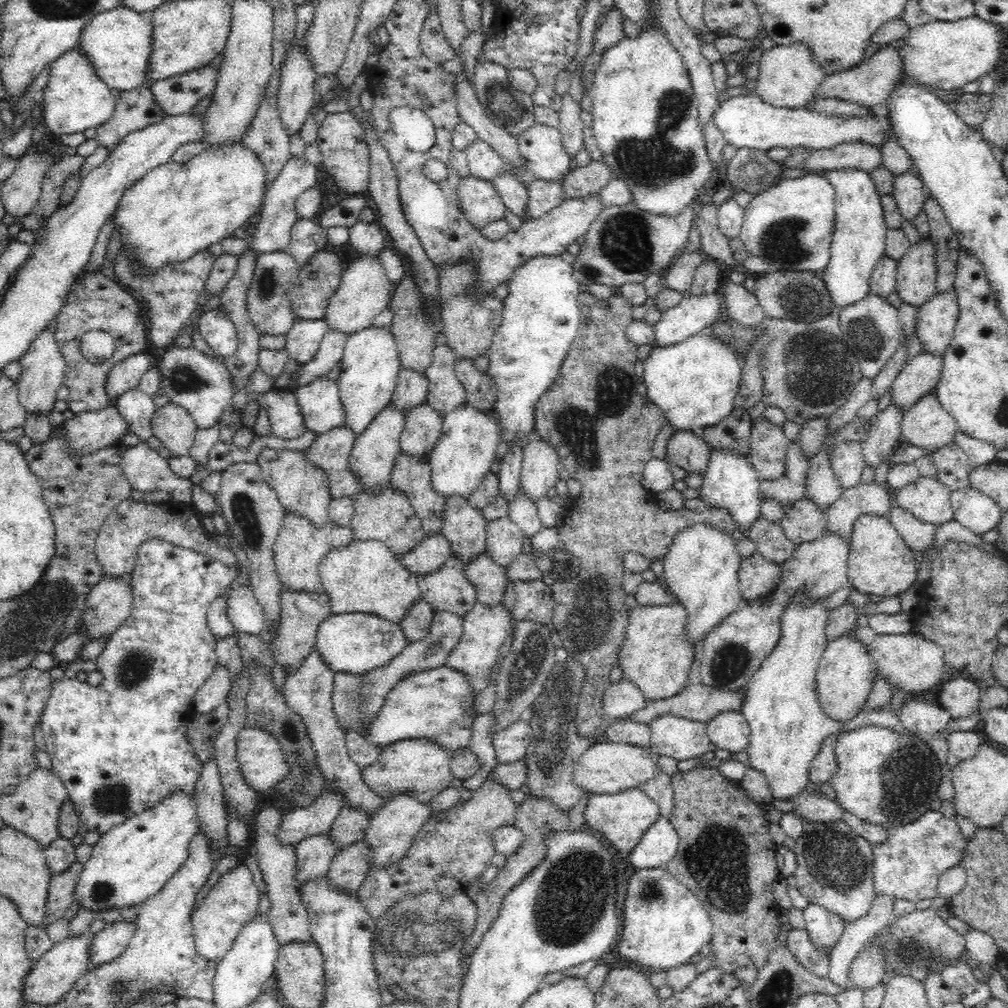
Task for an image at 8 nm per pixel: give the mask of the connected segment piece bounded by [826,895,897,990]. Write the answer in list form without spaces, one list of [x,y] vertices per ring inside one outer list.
[[[880,895],[873,899],[868,912],[864,914],[864,916],[860,916],[860,918],[856,918],[856,920],[852,920],[850,923],[845,923],[843,928],[843,932],[840,935],[830,950],[830,965],[829,972],[826,977],[830,979],[830,981],[836,983],[840,990],[846,990],[851,986],[850,978],[850,968],[852,968],[852,962],[856,960],[856,956],[858,953],[866,946],[876,934],[878,934],[886,925],[890,924],[890,922],[897,916],[897,913],[894,910],[894,904],[896,900],[894,897],[888,895]]]

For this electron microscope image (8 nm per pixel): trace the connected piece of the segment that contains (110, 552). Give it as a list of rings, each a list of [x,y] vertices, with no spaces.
[[[132,497],[123,500],[106,517],[96,537],[95,555],[103,568],[103,574],[122,576],[132,572],[140,546],[151,538],[161,538],[174,546],[192,549],[207,554],[231,567],[237,564],[234,551],[220,547],[211,535],[204,531],[198,513],[191,503],[178,503],[166,500],[162,503],[147,503]]]

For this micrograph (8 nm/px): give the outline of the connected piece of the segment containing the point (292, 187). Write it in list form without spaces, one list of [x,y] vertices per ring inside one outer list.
[[[290,154],[286,164],[282,166],[280,174],[272,180],[270,186],[267,186],[264,204],[259,213],[260,218],[258,218],[253,234],[248,236],[246,250],[257,255],[264,252],[286,251],[291,240],[291,229],[299,218],[296,213],[296,200],[302,192],[316,185],[317,167],[318,165],[310,163],[304,156]]]

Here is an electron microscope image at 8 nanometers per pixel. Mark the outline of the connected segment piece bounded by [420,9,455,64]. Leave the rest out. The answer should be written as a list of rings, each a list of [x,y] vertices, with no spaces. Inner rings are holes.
[[[430,9],[424,21],[424,26],[420,33],[420,48],[429,59],[440,64],[455,57],[454,50],[448,45],[448,41],[444,37],[444,31],[442,31],[442,25],[440,25],[436,9]]]

